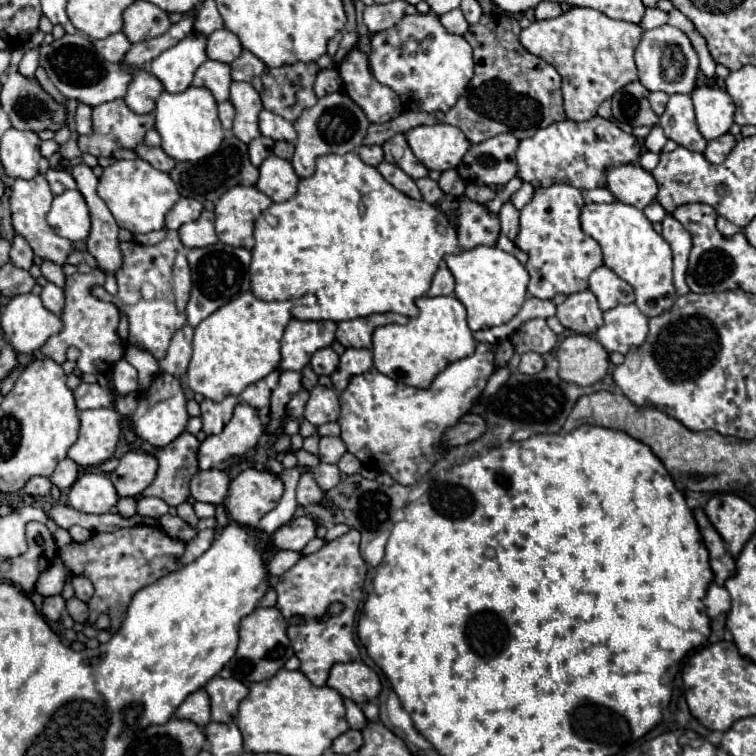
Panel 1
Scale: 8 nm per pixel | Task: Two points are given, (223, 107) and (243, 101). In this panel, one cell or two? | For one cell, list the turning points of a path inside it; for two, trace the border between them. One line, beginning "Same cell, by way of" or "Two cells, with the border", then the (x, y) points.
Two cells, with the border (230, 99), (235, 108), (235, 118), (230, 132)

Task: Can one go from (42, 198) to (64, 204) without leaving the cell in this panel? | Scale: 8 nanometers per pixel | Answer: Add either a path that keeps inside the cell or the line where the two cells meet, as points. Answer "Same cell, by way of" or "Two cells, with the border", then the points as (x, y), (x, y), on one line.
Two cells, with the border (55, 195), (47, 215), (48, 224), (58, 236), (70, 240), (75, 245)

